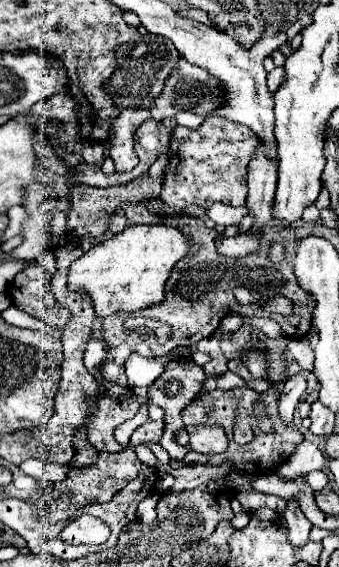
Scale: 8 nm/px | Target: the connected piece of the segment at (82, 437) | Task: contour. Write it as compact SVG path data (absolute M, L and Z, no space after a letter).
M82 425L76 433L76 459L70 463L72 467L84 467L84 465L92 465L96 463L98 451L92 449L92 445L86 439L86 427Z

